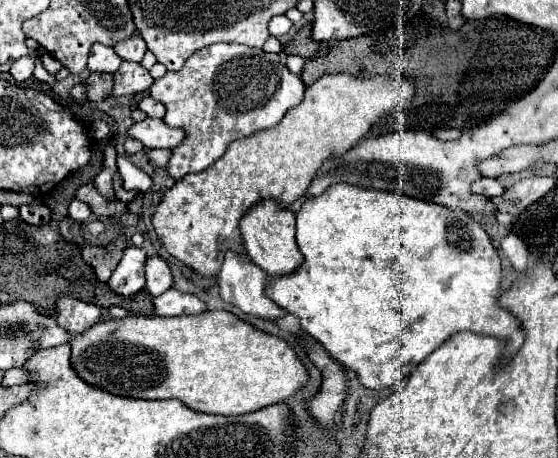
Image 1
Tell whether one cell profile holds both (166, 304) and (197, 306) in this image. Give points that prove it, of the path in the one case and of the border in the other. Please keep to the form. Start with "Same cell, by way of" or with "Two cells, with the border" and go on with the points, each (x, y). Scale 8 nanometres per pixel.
Same cell, by way of (166, 308), (179, 302)

